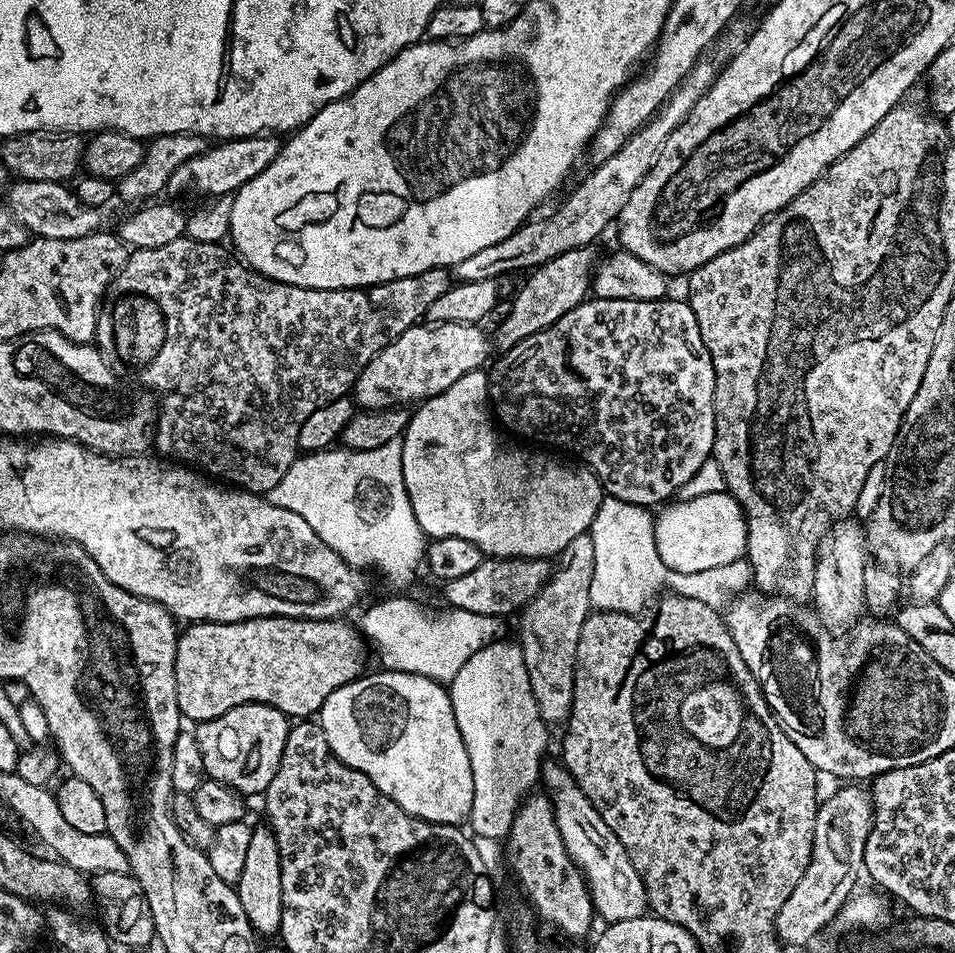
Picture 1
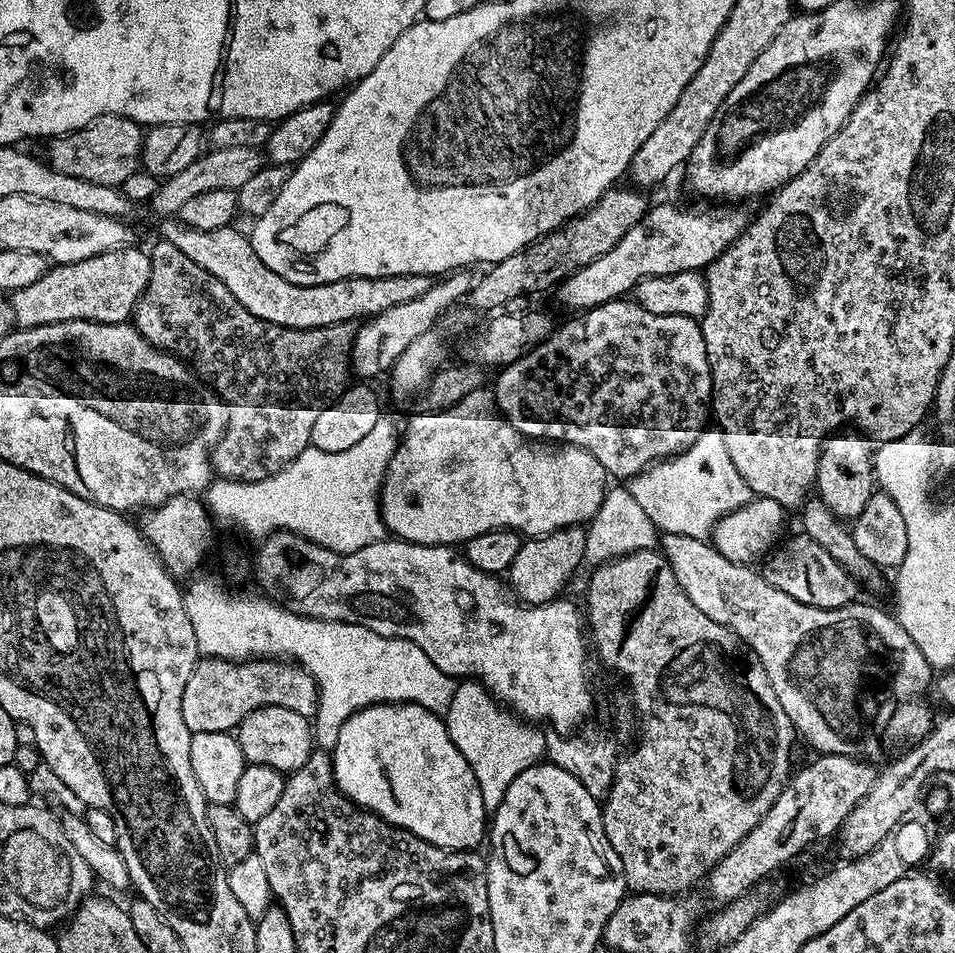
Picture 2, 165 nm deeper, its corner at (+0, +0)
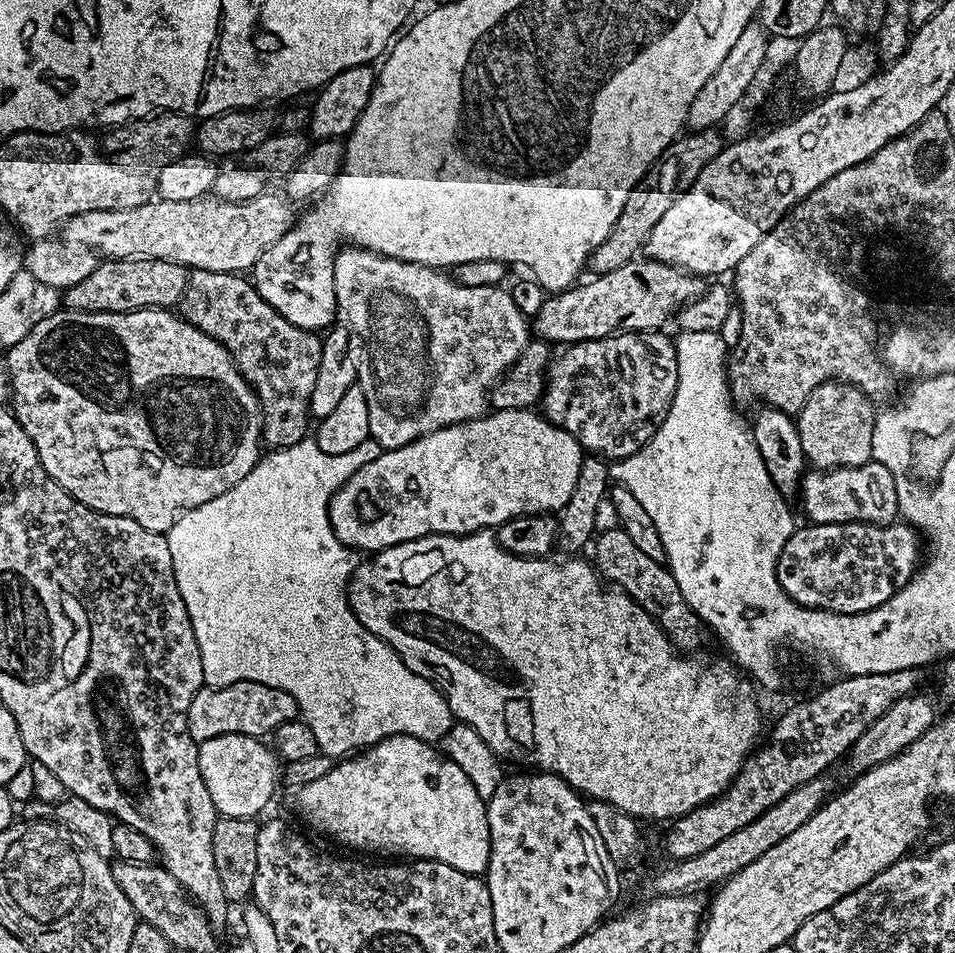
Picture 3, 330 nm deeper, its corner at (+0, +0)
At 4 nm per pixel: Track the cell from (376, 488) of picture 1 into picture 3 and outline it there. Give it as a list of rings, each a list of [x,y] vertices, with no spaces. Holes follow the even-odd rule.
[[[306,438],[289,448],[277,448],[261,455],[260,460],[226,494],[182,514],[178,522],[166,533],[168,545],[170,546],[170,558],[174,562],[174,578],[178,590],[182,594],[182,602],[186,602],[186,614],[190,614],[190,622],[194,626],[194,638],[198,638],[198,650],[202,654],[202,674],[204,683],[209,688],[221,688],[230,686],[234,682],[262,682],[266,686],[274,686],[286,690],[296,699],[296,707],[299,715],[308,723],[310,730],[314,730],[314,742],[318,742],[320,752],[325,756],[333,758],[344,758],[349,754],[359,753],[365,748],[374,746],[391,736],[409,736],[419,740],[429,742],[440,742],[451,730],[454,717],[450,706],[446,702],[444,695],[429,682],[418,674],[414,674],[402,662],[402,658],[388,643],[374,634],[358,622],[352,607],[344,604],[308,604],[308,592],[316,596],[316,600],[332,600],[332,596],[340,596],[340,588],[348,590],[348,582],[352,579],[354,570],[358,563],[358,556],[353,549],[347,548],[334,534],[332,523],[328,517],[328,504],[332,501],[332,496],[339,488],[350,479],[366,462],[378,458],[381,454],[380,443],[374,439],[367,439],[354,450],[346,450],[346,454],[326,454],[316,445],[315,439]]]

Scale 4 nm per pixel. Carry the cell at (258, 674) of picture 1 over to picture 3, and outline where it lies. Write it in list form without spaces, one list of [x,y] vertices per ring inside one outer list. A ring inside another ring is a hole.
[[[234,682],[221,688],[200,689],[199,694],[190,702],[188,711],[188,729],[190,738],[197,742],[218,738],[222,734],[246,734],[264,738],[275,733],[286,722],[297,719],[296,699],[286,690],[266,686],[262,682]]]

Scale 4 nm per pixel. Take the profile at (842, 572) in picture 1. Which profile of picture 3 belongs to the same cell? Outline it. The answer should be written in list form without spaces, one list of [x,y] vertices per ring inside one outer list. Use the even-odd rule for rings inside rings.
[[[840,380],[822,382],[812,391],[810,398],[806,398],[802,410],[795,413],[794,416],[798,438],[802,438],[805,461],[816,470],[853,468],[854,466],[867,464],[872,459],[876,414],[877,409],[874,407],[873,401],[865,392],[858,390],[852,384],[843,384]]]

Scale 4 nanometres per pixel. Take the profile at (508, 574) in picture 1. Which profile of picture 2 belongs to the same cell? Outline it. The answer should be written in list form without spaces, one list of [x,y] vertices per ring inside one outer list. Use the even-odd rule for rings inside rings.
[[[583,527],[559,528],[549,536],[533,536],[521,543],[518,555],[509,566],[506,579],[512,583],[515,599],[521,604],[549,604],[572,580],[586,560],[586,531]]]

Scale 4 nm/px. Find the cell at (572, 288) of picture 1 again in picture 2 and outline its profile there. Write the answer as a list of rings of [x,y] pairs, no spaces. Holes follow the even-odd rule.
[[[660,204],[649,207],[647,214],[622,237],[622,242],[614,250],[594,258],[588,266],[582,266],[556,285],[554,295],[564,308],[587,310],[597,308],[611,300],[627,297],[642,278],[661,276],[662,274],[701,271],[712,264],[741,235],[748,224],[748,216],[730,206],[728,210],[718,212],[698,206],[686,210],[674,204]]]

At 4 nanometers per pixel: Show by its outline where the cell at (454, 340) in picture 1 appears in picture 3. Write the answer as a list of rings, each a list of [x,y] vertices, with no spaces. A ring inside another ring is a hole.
[[[647,258],[631,260],[618,270],[610,270],[610,274],[593,275],[591,279],[589,284],[577,282],[572,287],[545,299],[542,310],[538,310],[534,318],[534,332],[539,339],[548,341],[552,346],[567,346],[614,336],[617,332],[654,332],[663,329],[663,324],[667,320],[671,321],[683,304],[694,302],[694,298],[701,296],[706,287],[703,276]]]

